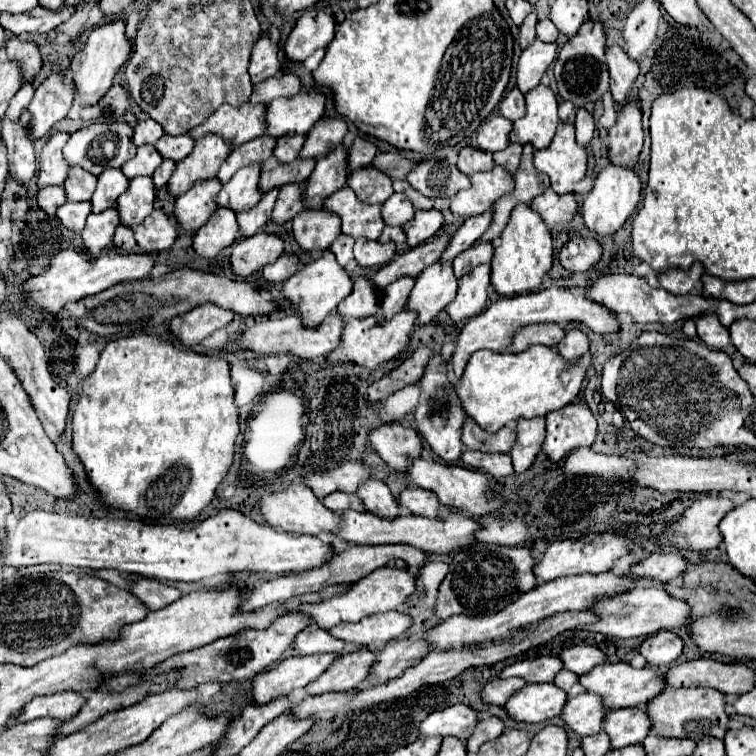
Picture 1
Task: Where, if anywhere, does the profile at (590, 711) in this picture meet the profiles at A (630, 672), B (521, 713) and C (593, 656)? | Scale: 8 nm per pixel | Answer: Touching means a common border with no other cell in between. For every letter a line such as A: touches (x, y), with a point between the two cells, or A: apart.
A: touches (601, 698)
B: touches (564, 706)
C: apart

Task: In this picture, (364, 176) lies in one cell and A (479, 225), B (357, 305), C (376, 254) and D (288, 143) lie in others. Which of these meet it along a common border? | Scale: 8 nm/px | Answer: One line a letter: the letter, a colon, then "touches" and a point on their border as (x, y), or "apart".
A: apart
B: apart
C: apart
D: apart

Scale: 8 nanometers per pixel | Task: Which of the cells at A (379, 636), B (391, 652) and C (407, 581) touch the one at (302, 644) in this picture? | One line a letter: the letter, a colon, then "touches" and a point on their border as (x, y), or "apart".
A: touches (337, 638)
B: apart
C: touches (320, 626)

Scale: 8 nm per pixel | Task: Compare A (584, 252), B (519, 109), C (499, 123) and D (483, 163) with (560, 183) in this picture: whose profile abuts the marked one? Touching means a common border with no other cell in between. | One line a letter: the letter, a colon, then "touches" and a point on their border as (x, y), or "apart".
A: apart
B: apart
C: apart
D: apart

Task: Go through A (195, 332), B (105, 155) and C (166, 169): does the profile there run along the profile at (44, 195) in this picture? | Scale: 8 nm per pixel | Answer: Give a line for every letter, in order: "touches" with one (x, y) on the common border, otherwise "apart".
A: apart
B: apart
C: apart

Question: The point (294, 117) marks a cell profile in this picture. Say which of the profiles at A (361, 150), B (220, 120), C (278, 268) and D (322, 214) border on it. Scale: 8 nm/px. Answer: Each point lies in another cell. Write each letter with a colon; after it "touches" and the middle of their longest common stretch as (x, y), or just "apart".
A: apart
B: touches (265, 120)
C: apart
D: apart

